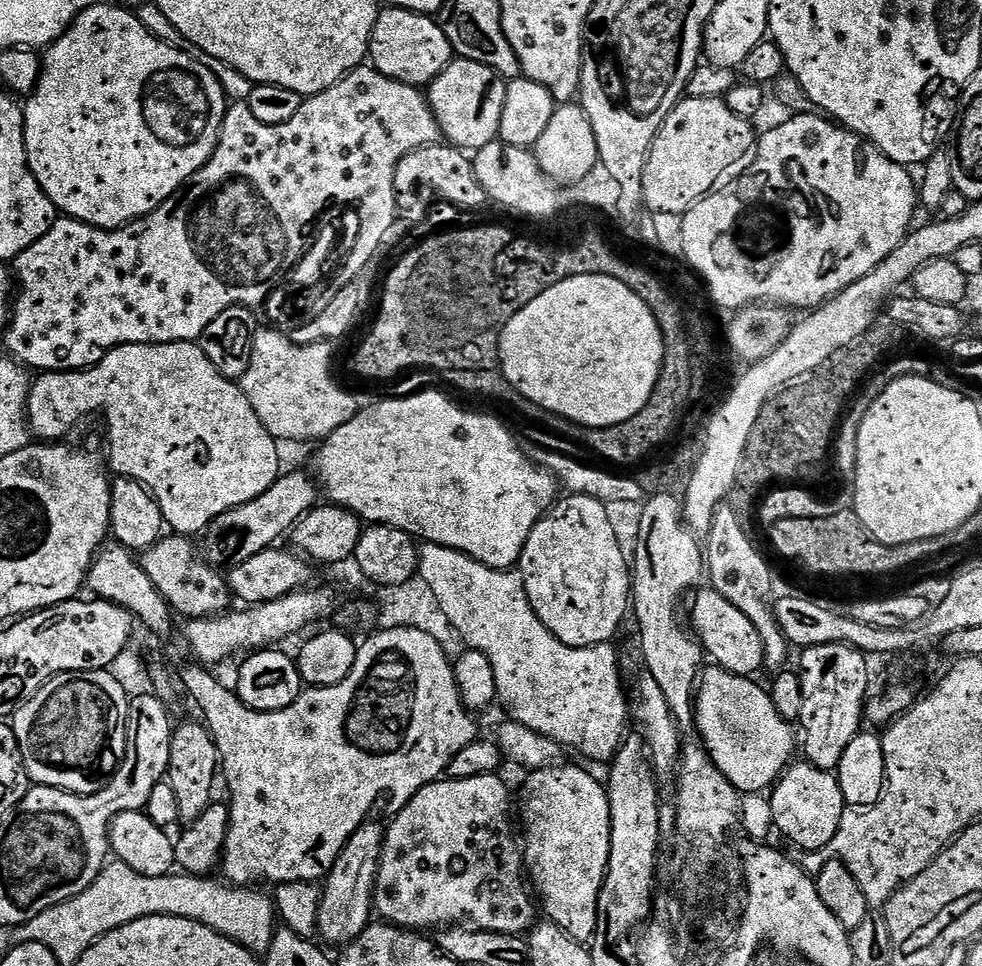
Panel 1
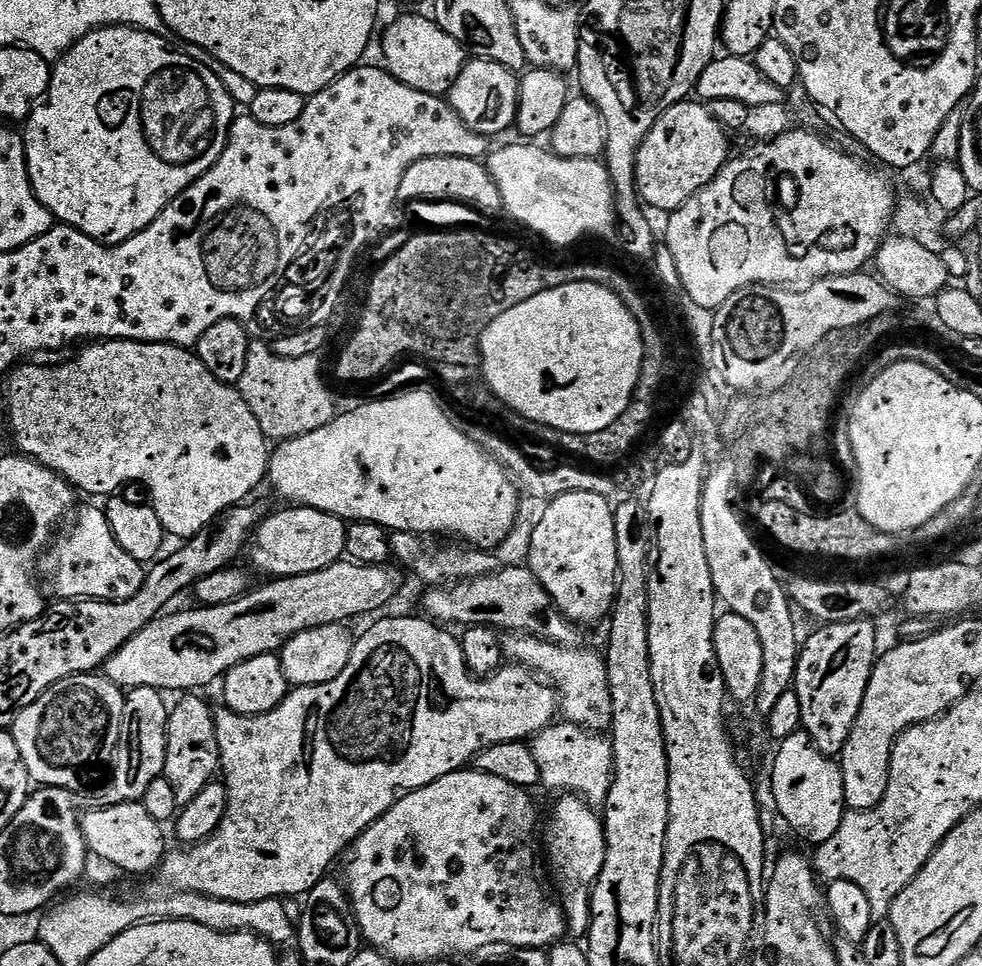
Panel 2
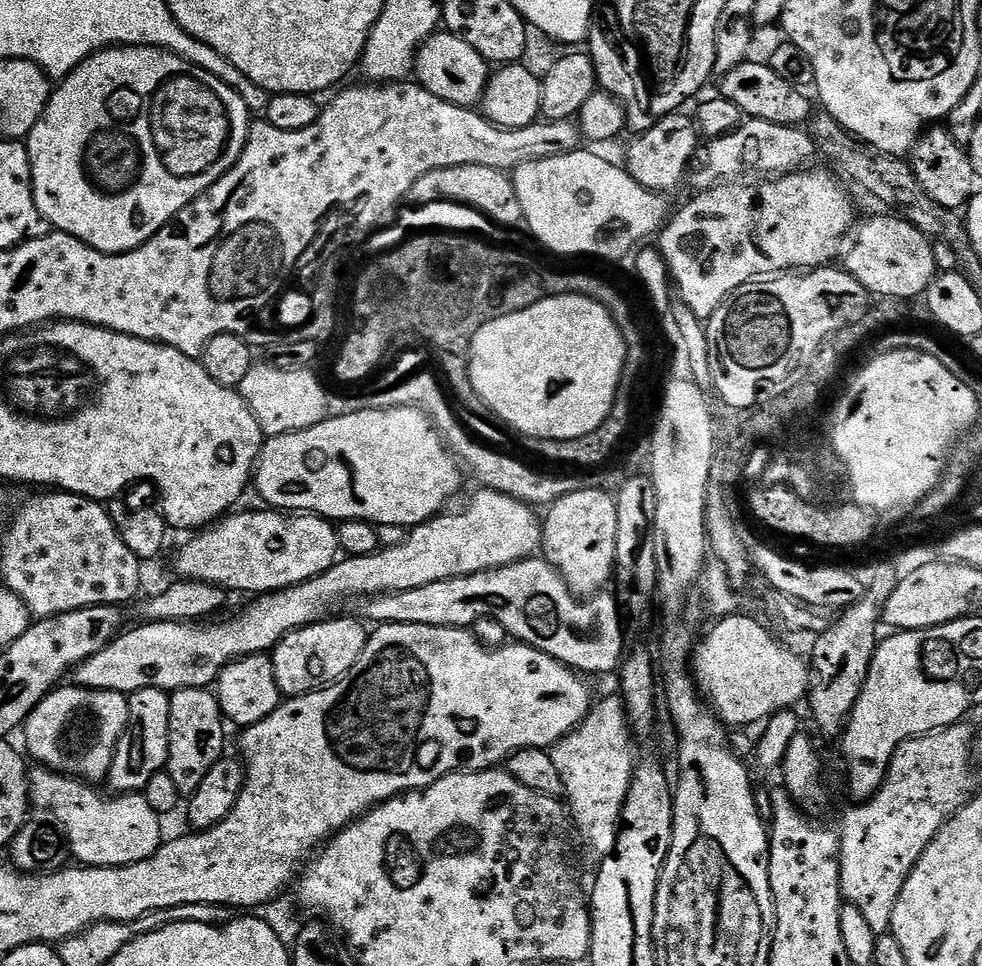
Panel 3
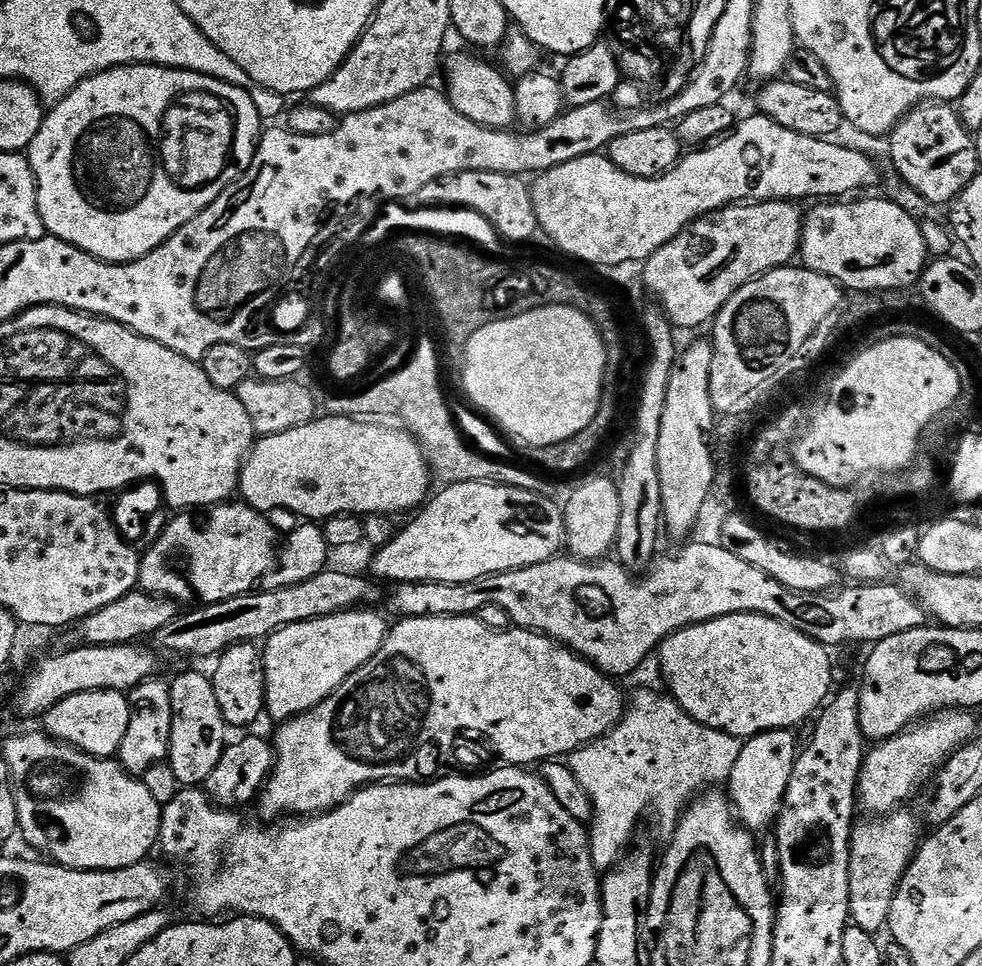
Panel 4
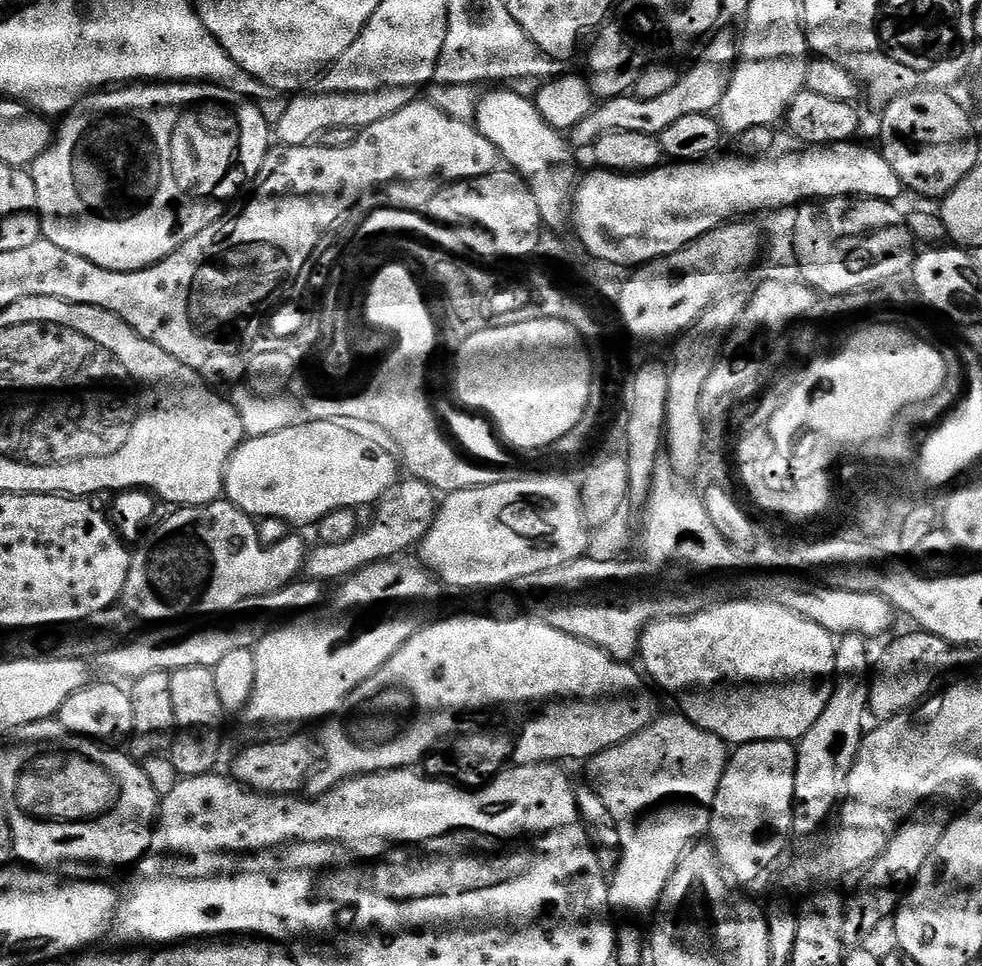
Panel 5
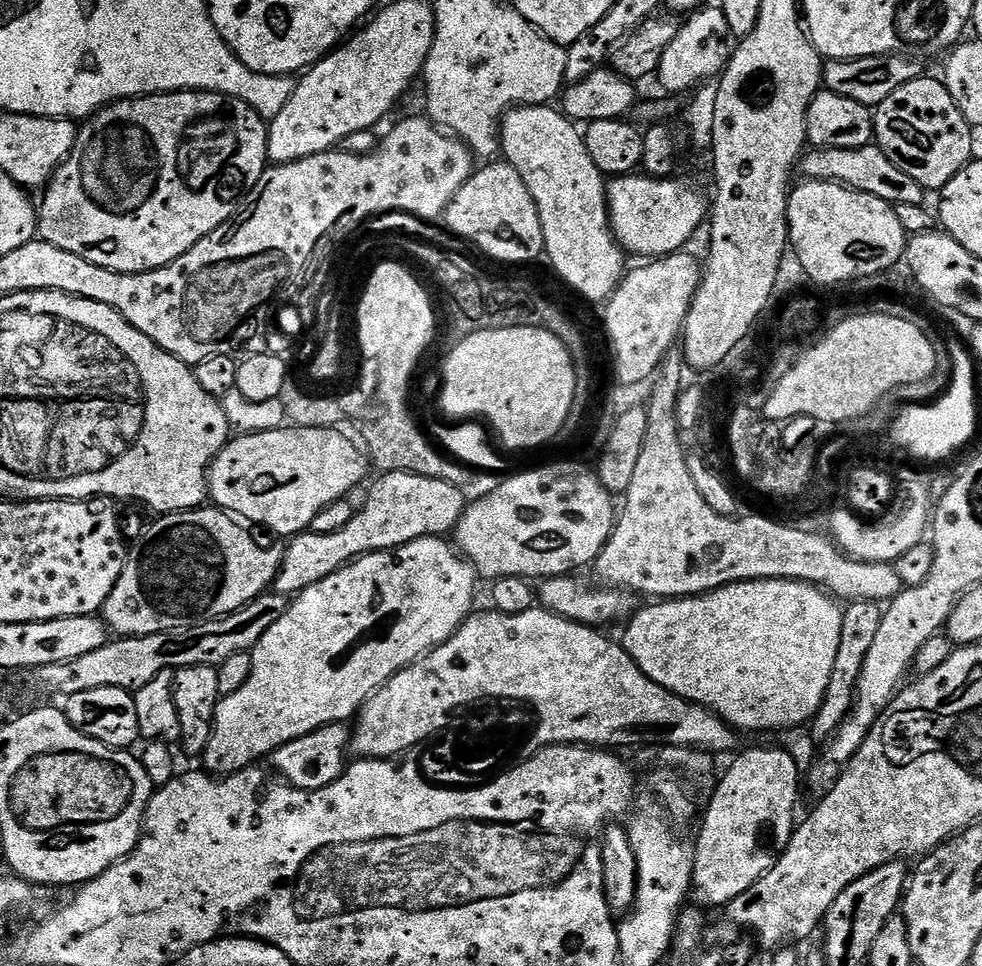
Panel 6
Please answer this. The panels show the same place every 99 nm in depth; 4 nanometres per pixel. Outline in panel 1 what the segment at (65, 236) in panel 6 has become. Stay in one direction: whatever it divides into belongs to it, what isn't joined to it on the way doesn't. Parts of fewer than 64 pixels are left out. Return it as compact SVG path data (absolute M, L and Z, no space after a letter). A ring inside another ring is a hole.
M98 2L82 10L82 14L74 18L69 28L53 44L48 45L40 61L40 77L36 83L36 89L30 93L27 100L23 105L24 141L28 165L38 186L42 186L42 190L50 198L57 213L74 220L81 220L82 223L95 228L111 229L122 228L125 224L131 224L133 220L143 220L155 208L162 206L176 195L188 183L190 177L198 174L198 170L202 170L202 166L210 162L220 141L222 122L230 103L228 97L224 95L218 78L214 78L214 74L210 74L210 70L206 70L202 62L194 62L190 54L182 54L182 50L174 50L174 46L159 40L140 21L135 11L127 12L116 4L104 4L104 2Z

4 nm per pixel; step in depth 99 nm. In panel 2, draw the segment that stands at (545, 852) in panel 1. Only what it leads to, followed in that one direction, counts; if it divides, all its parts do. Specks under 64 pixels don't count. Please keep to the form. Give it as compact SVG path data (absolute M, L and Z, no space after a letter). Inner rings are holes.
M564 794L559 799L552 812L553 824L548 828L548 864L560 887L558 899L568 922L568 932L584 938L592 925L592 889L606 862L608 839L604 837L603 819L587 800L576 794Z

